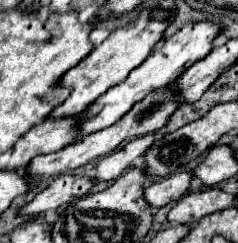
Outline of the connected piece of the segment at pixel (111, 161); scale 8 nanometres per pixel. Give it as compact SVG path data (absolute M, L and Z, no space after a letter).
M144 134L144 136L138 136L138 138L134 138L134 140L130 140L124 148L120 148L118 152L114 152L114 154L110 154L110 156L106 156L106 158L100 158L98 160L98 166L96 166L96 180L114 180L114 178L118 178L124 170L128 170L130 168L130 164L138 158L138 156L142 156L142 154L146 154L146 150L152 146L156 142L156 136L152 134L152 136L148 136L148 134Z

